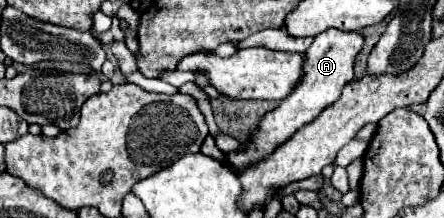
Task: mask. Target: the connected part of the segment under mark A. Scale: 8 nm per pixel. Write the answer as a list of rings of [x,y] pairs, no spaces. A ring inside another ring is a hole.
[[[329,29],[329,31],[323,31],[321,35],[317,35],[315,41],[311,43],[311,47],[305,51],[305,65],[303,65],[305,75],[303,75],[301,83],[295,87],[295,91],[289,95],[289,99],[283,99],[277,109],[269,111],[261,119],[259,129],[253,131],[253,135],[251,135],[251,145],[247,145],[243,151],[227,153],[227,163],[235,169],[253,165],[253,163],[261,161],[265,155],[269,155],[271,151],[275,151],[277,145],[285,143],[289,139],[289,135],[293,135],[301,125],[311,123],[321,113],[321,109],[331,105],[341,95],[341,89],[353,79],[353,63],[355,63],[355,57],[359,55],[359,51],[363,49],[363,41],[365,39],[359,33],[337,31],[337,29]]]

